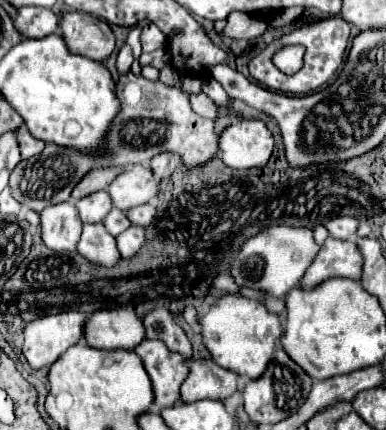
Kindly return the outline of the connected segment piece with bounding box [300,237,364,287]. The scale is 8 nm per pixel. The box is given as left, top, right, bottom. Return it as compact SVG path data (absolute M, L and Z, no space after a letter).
M328 237L320 253L316 255L314 263L308 267L306 275L302 277L300 285L312 287L330 277L348 277L348 279L360 281L362 265L364 261L354 241L340 241L340 239Z

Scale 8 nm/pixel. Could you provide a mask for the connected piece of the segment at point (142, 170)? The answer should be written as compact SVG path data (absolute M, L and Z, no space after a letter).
M134 165L132 169L124 171L112 181L112 185L108 187L108 193L116 209L128 211L136 205L148 203L150 197L158 193L158 183L154 181L154 175L148 167Z

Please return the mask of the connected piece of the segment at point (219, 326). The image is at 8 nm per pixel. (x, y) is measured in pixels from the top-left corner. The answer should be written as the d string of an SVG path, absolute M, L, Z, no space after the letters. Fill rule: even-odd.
M226 293L224 297L220 297L220 301L214 301L204 315L198 315L198 323L200 323L202 341L206 349L210 351L212 359L220 367L232 369L234 373L246 375L248 379L258 379L264 373L264 369L268 367L268 363L272 363L274 353L276 353L276 339L282 335L282 323L276 313L270 313L268 309L264 309L260 301L252 301L248 297L240 297L234 293Z

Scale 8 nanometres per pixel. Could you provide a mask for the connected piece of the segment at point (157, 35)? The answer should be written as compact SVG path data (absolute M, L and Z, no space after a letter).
M146 23L142 27L142 35L140 35L140 43L142 43L142 51L144 53L152 53L156 49L162 49L166 45L166 37L160 29L156 29L156 25Z

